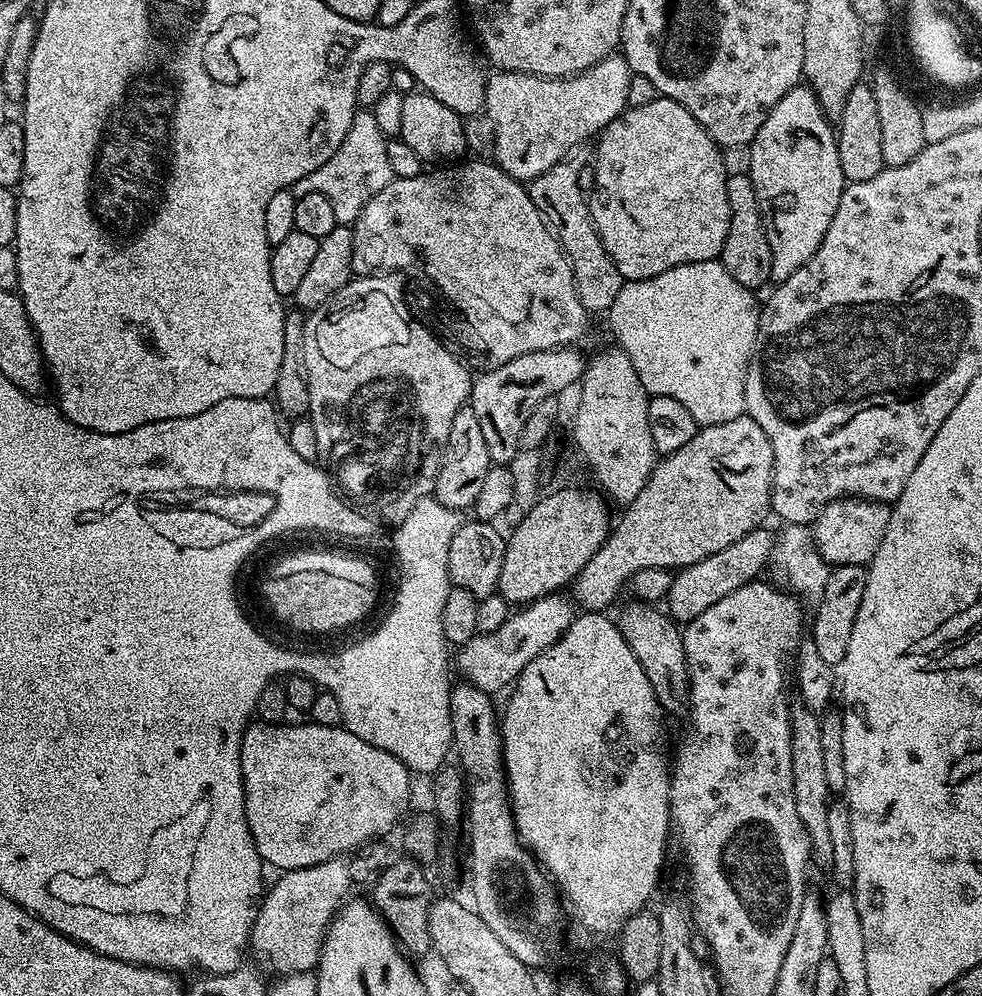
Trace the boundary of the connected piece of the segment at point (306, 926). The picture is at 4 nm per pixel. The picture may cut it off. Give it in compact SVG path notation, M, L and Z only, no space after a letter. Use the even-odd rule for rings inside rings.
M373 842L354 852L318 862L318 866L281 871L273 884L271 881L256 910L250 937L251 951L268 960L276 974L312 972L320 963L320 948L337 912L355 893L352 892L355 888L371 885L389 864L387 846L384 842Z

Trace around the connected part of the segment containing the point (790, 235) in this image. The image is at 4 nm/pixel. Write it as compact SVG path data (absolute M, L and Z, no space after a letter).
M791 88L768 111L766 122L762 122L758 134L752 139L750 157L748 175L752 177L754 190L760 199L760 213L764 219L766 238L770 242L772 280L779 282L790 278L794 270L802 270L802 266L814 258L814 250L822 246L822 238L826 238L826 230L830 230L834 210L838 210L838 202L846 187L842 162L838 158L836 132L811 88Z

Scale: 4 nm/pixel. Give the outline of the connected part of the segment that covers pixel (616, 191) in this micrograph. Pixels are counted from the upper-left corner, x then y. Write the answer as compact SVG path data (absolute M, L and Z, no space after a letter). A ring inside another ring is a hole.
M658 98L654 102L646 102L646 106L627 107L618 118L614 118L599 133L600 145L596 148L596 188L600 196L594 194L588 196L588 209L592 215L594 226L602 238L602 246L606 246L606 254L618 266L618 274L622 274L625 280L645 280L654 278L654 274L662 274L662 270L670 270L674 266L682 266L690 262L706 262L717 259L726 242L726 234L730 230L730 198L726 198L726 182L729 175L726 166L723 165L723 151L721 145L713 140L707 130L699 124L678 102Z

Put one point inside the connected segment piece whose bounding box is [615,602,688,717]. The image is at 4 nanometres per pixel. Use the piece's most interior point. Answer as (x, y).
(658, 642)

